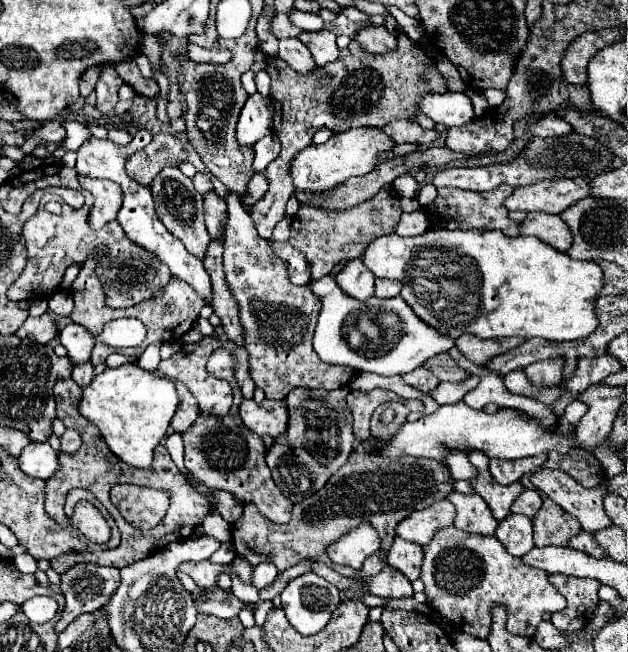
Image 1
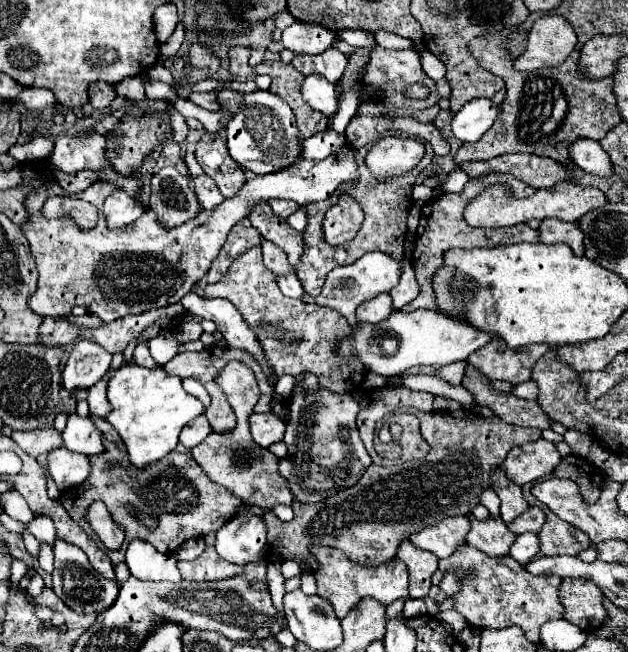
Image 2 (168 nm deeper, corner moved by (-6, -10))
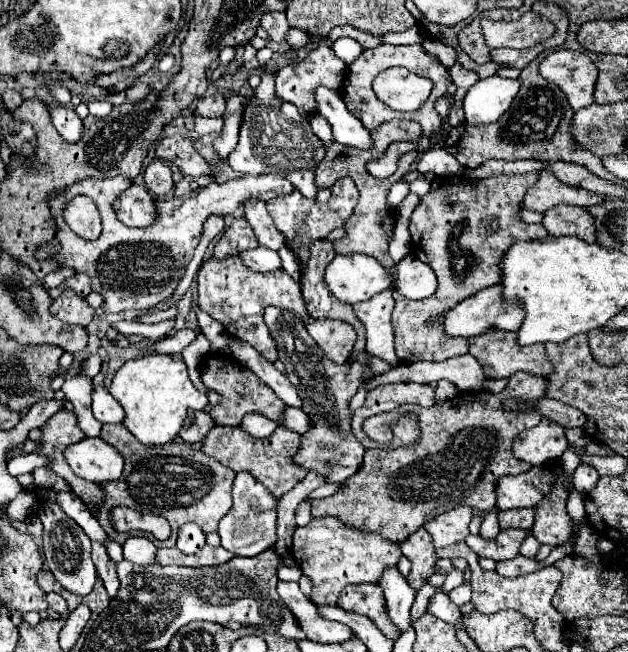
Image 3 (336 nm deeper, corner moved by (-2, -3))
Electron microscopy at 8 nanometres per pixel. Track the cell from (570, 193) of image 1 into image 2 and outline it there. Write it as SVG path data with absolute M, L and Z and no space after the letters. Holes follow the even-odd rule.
M560 182L554 188L540 188L530 198L524 198L524 200L512 198L502 186L490 186L490 190L482 192L476 200L472 200L466 206L464 218L470 226L480 226L480 228L504 228L504 226L528 222L532 218L536 218L536 220L558 218L564 222L578 222L586 212L596 210L604 204L606 204L606 196L604 196L604 192L598 192L598 188L570 184L570 182Z

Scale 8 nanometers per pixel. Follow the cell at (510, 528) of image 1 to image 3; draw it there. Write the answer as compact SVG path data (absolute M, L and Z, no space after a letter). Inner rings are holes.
M528 535L528 539L524 539L524 543L522 543L522 547L520 547L520 555L534 559L536 553L538 553L538 549L540 549L540 543L538 543L532 535Z

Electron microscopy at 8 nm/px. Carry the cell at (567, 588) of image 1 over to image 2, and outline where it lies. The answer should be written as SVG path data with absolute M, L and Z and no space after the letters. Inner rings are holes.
M566 578L560 584L560 602L566 608L564 620L582 628L584 632L594 632L606 620L602 598L604 594L594 582Z

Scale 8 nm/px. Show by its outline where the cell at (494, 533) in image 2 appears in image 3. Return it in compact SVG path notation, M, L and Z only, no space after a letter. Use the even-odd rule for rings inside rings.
M512 529L512 531L500 531L494 541L486 541L480 535L470 535L466 545L478 553L480 557L490 557L494 561L502 559L514 559L520 555L520 545L530 533L524 529Z

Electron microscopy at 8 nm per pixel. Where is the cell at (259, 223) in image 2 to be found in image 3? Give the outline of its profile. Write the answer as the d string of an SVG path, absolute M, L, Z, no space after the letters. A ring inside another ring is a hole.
M320 241L320 243L314 243L312 249L310 249L310 253L312 253L312 257L310 257L310 261L308 261L306 271L302 273L302 295L304 295L306 311L308 311L308 315L310 315L312 319L340 319L340 321L350 323L350 325L356 329L358 339L360 339L360 343L362 343L362 345L356 345L354 351L352 351L352 355L350 355L350 361L356 361L360 353L366 353L366 345L364 345L364 343L366 343L366 335L364 335L366 331L364 331L364 325L362 325L360 319L356 317L352 305L346 305L346 303L338 301L338 299L332 295L332 291L328 289L328 285L324 283L324 269L326 269L326 265L334 259L334 255L336 255L336 251L334 251L334 243L332 243L332 241Z

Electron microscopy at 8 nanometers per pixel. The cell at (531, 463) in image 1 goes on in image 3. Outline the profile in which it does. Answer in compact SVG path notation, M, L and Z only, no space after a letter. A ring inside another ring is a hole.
M542 419L536 427L520 433L514 443L514 455L532 465L558 459L566 449L566 429L550 419Z

